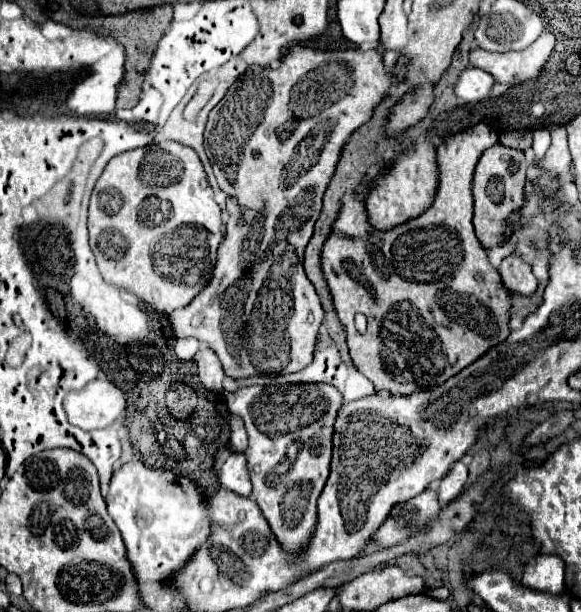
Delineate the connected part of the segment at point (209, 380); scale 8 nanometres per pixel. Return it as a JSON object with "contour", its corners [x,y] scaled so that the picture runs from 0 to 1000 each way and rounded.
{"contour":[[[355,569],[355,572],[348,572],[348,578],[334,582],[334,592],[341,598],[344,624],[365,641],[386,641],[386,634],[382,634],[386,611],[382,611],[382,595],[375,592],[375,582]]]}

